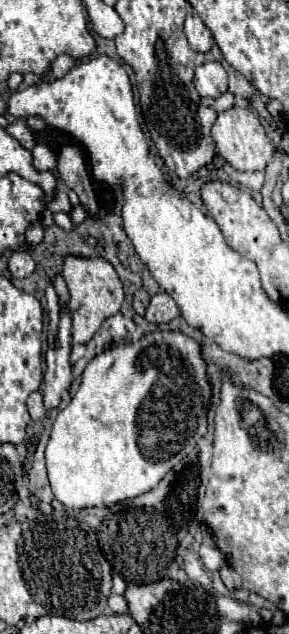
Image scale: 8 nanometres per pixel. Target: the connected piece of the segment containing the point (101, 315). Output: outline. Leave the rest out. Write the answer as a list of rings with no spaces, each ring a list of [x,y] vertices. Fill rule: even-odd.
[[[66,256],[62,276],[68,284],[70,292],[70,310],[72,310],[72,340],[74,344],[86,344],[92,340],[96,330],[102,326],[102,322],[110,316],[114,316],[122,302],[124,302],[124,290],[122,282],[110,262],[104,258],[80,258],[80,256]]]

